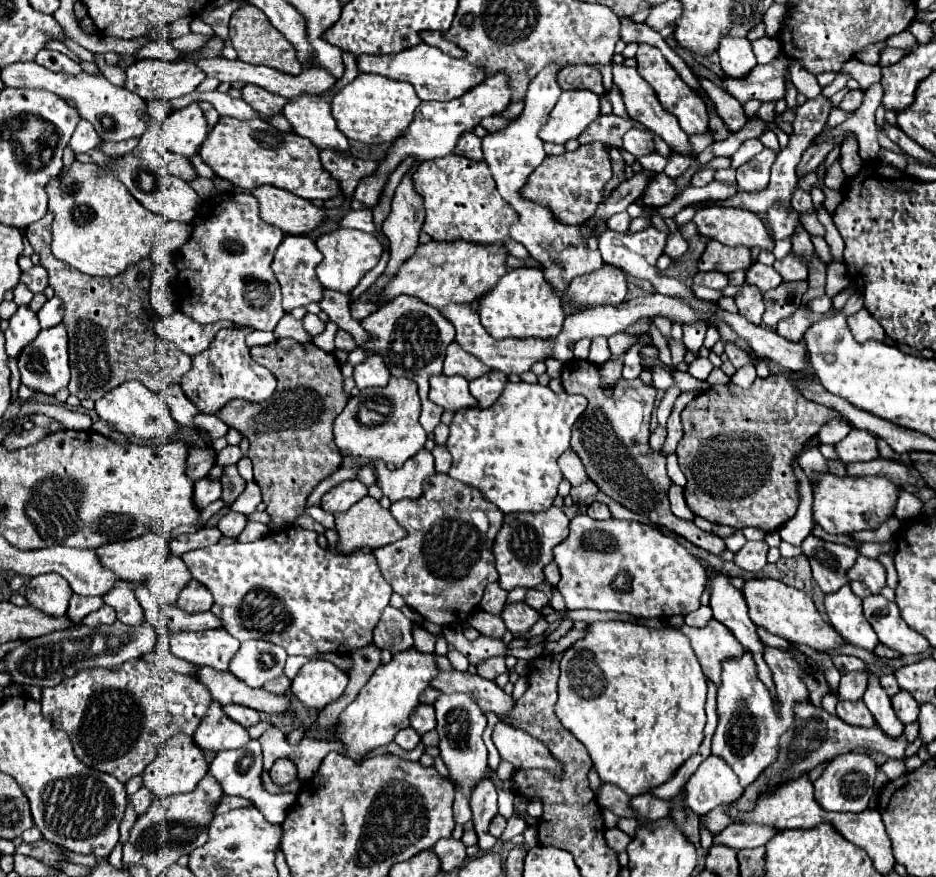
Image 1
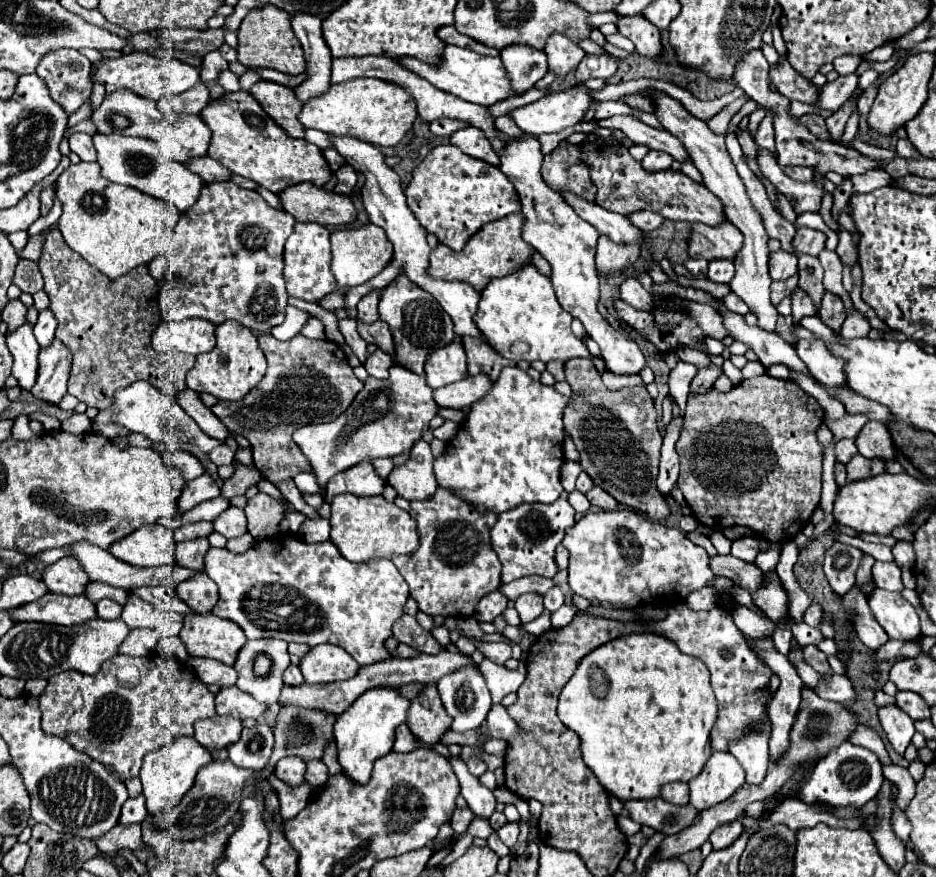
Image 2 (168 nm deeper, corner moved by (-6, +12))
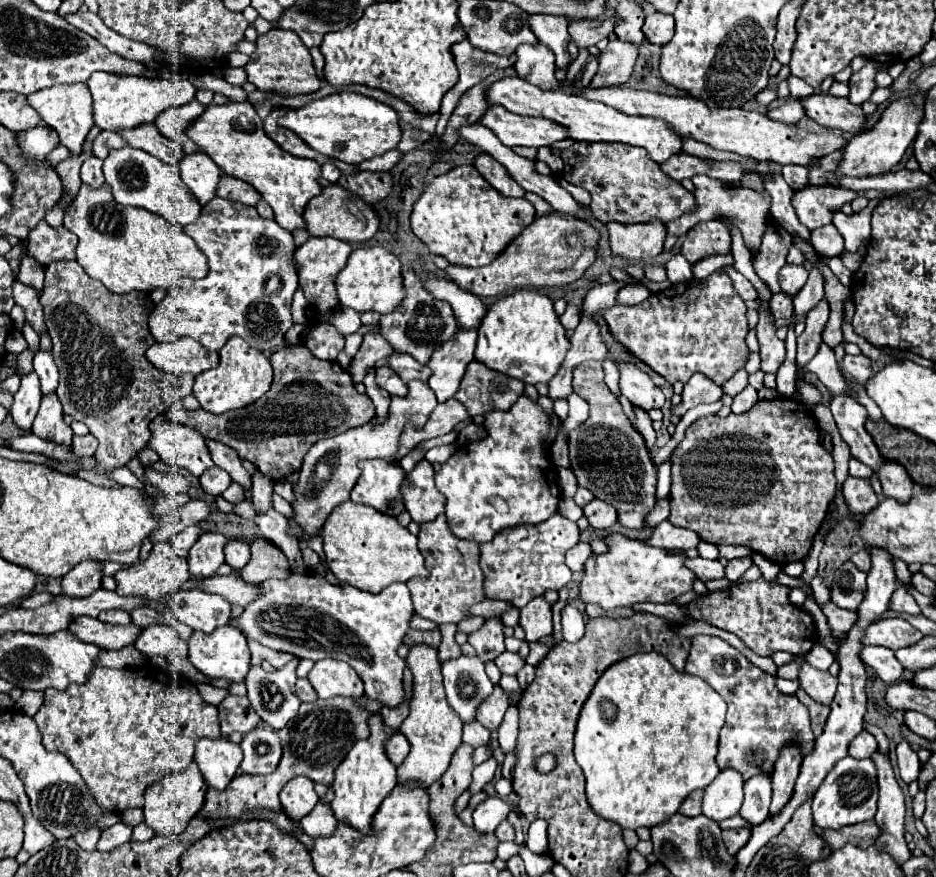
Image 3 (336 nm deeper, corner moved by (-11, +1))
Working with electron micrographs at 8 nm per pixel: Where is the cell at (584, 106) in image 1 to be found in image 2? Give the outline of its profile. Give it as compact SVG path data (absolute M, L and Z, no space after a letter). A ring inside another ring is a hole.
M578 84L566 92L556 92L540 98L538 102L520 106L508 116L524 134L546 134L546 132L560 132L570 128L582 120L592 102L588 88Z

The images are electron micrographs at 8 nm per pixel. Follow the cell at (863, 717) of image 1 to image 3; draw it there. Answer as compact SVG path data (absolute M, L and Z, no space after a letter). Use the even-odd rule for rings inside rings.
M803 663L801 673L799 673L799 683L801 689L813 697L821 705L831 705L837 689L837 677L829 675L829 671L819 671L811 669L811 665Z

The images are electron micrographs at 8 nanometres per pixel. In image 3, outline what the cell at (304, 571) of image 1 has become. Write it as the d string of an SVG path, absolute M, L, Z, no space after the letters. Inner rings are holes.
M291 571L287 579L267 579L255 587L257 597L245 605L239 617L231 619L231 625L247 639L301 659L341 659L359 673L369 697L385 701L387 707L401 705L405 661L397 655L397 649L411 629L409 621L413 617L413 603L405 583L393 583L381 593L369 593L343 581L333 585L313 571Z

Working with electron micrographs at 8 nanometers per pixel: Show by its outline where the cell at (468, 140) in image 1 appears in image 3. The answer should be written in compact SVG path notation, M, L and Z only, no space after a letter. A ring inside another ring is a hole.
M487 153L477 155L475 169L505 197L523 197L525 189L519 187L515 181L511 181L511 175L507 173L507 169L503 169L503 165L499 165L499 161L491 159L491 155L487 155Z

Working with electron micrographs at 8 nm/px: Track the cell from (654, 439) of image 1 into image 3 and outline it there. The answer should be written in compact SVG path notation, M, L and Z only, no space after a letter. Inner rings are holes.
M695 373L683 389L683 401L675 407L671 407L671 415L675 417L675 421L679 421L687 409L699 405L699 403L713 403L719 401L723 395L721 385L717 385L715 381L711 381L709 377L705 377L703 373Z

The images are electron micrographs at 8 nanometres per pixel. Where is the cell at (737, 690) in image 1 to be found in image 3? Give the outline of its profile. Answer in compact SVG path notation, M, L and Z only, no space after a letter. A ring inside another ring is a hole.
M759 771L751 779L745 781L745 801L739 815L753 825L759 825L769 815L771 803L771 779L767 773Z

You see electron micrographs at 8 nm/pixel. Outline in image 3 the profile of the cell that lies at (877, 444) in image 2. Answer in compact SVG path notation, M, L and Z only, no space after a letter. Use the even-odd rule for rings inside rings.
M883 457L883 463L879 465L879 469L875 471L875 475L883 485L883 493L891 495L891 497L899 497L899 501L907 501L907 497L911 497L911 493L915 489L905 467L901 463L889 461L885 457Z

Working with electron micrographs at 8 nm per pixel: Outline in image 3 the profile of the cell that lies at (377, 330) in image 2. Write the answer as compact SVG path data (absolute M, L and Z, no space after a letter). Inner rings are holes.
M393 351L393 353L387 357L387 365L389 365L391 369L395 369L395 373L397 373L405 383L409 383L411 379L427 381L429 375L431 375L431 369L429 369L427 365L417 363L417 361L411 359L407 353L397 353L397 351Z

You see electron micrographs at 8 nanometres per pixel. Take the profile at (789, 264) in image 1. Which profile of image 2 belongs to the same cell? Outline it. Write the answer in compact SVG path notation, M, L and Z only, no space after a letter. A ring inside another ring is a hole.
M800 226L794 238L796 252L804 252L810 256L818 256L824 250L824 244L826 244L826 234L820 230L810 230L806 226Z

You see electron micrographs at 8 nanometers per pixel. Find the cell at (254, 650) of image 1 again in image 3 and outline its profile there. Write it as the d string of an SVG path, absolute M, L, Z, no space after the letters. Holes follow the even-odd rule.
M295 661L275 671L265 671L263 665L255 665L245 677L247 699L251 701L259 717L273 729L281 729L283 725L287 725L299 709L301 701L295 695L295 667ZM267 683L273 683L277 687L263 687Z

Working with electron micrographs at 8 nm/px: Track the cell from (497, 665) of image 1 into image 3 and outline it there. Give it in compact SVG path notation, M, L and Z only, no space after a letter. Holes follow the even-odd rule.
M505 651L505 653L501 653L501 655L495 659L495 665L499 667L501 673L515 675L515 673L525 665L525 661L523 661L517 653L509 653L509 651Z

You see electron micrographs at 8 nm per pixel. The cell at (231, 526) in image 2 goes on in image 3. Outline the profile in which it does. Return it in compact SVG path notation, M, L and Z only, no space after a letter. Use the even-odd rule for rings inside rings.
M227 537L225 543L225 561L233 567L233 569L243 569L243 565L249 561L249 543L245 539L235 539L235 537Z

